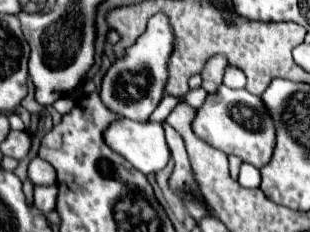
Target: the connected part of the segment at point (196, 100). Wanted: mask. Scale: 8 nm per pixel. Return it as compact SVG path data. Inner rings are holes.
M202 88L190 90L190 92L184 96L184 102L188 102L188 104L194 106L194 108L200 108L200 106L204 104L204 100L206 100L206 92L204 92Z

